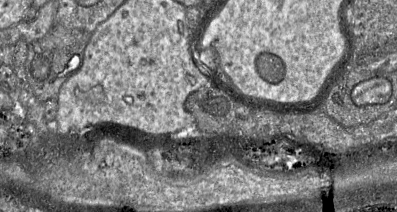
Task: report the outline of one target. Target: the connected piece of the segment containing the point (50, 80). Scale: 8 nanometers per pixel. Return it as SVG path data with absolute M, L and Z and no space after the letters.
M54 24L46 35L29 44L24 68L28 86L35 99L44 103L57 98L62 84L81 68L84 50L91 34L80 29Z

